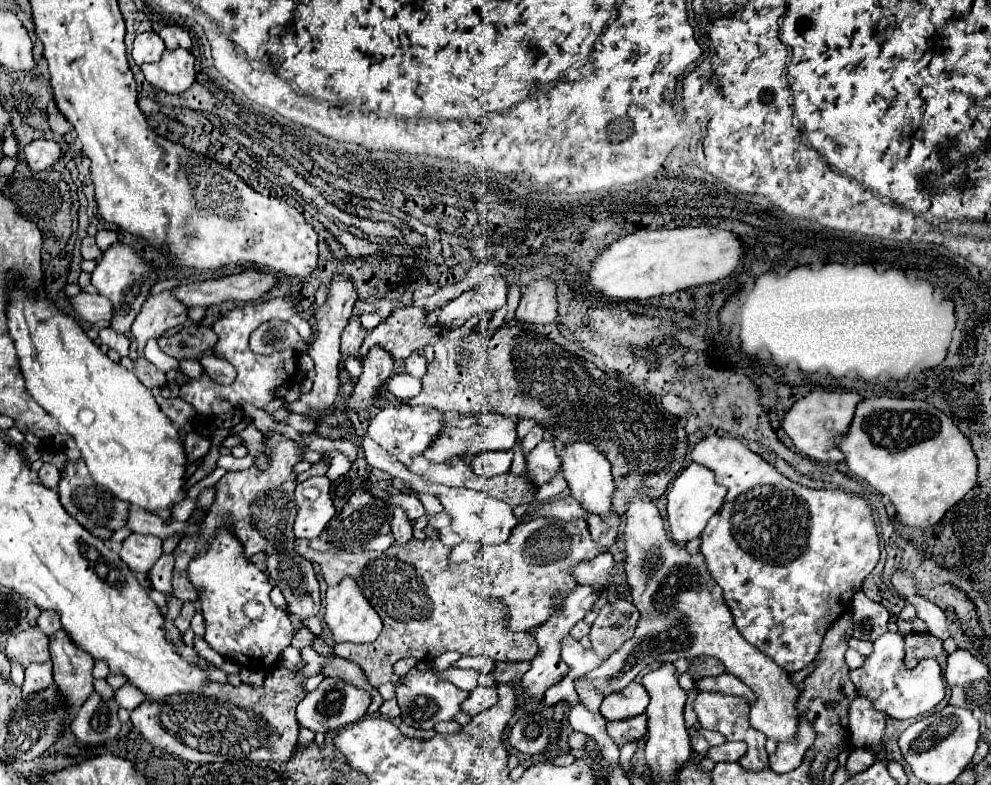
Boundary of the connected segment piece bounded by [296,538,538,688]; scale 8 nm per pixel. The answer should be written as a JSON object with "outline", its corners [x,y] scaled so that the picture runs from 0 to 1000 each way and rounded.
{"outline":[[[416,685],[410,693],[396,690],[387,703],[361,701],[327,706],[311,701],[309,688],[301,688],[299,698],[309,713],[323,718],[331,746],[339,746],[349,734],[357,736],[369,764],[383,782],[387,803],[377,818],[363,822],[348,818],[337,824],[341,836],[359,843],[367,854],[369,866],[377,876],[394,869],[398,846],[412,836],[432,841],[452,828],[460,828],[466,836],[492,833],[496,841],[525,843],[537,841],[543,831],[541,813],[535,805],[511,803],[511,780],[505,767],[488,767],[484,759],[468,750],[464,725],[470,718],[454,721],[454,698],[442,685]]]}

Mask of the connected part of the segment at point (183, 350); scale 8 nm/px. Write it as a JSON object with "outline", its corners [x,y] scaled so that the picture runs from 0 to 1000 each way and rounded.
{"outline":[[[186,415],[176,428],[159,431],[159,441],[165,451],[178,459],[200,459],[210,443],[218,438],[220,428],[210,415]]]}

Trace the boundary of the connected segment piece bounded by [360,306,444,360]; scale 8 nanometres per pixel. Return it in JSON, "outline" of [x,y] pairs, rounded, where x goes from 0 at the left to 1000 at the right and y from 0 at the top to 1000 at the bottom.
{"outline":[[[414,390],[396,397],[383,415],[379,415],[365,436],[363,454],[371,443],[390,443],[400,459],[412,456],[414,446],[422,446],[428,438],[448,433],[448,423],[440,413],[432,413],[432,397],[426,390]]]}

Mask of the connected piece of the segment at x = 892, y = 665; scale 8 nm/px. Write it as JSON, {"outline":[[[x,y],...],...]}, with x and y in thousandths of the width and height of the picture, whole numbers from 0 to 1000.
{"outline":[[[894,805],[882,818],[882,831],[874,838],[870,851],[858,854],[858,866],[862,874],[882,894],[882,902],[900,912],[900,915],[926,915],[936,910],[955,884],[955,871],[951,866],[950,850],[943,839],[932,839],[923,851],[916,852],[912,848],[912,813],[906,805]]]}

